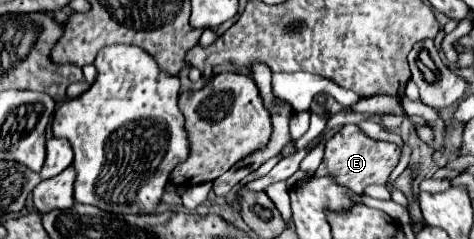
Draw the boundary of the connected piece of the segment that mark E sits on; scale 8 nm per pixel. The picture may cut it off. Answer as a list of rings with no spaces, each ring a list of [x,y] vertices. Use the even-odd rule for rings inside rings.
[[[345,125],[341,131],[331,135],[325,141],[325,155],[315,175],[333,175],[347,187],[351,187],[355,193],[363,193],[367,185],[385,185],[389,173],[399,161],[399,147],[391,145],[387,141],[375,141],[367,137],[357,125]]]

